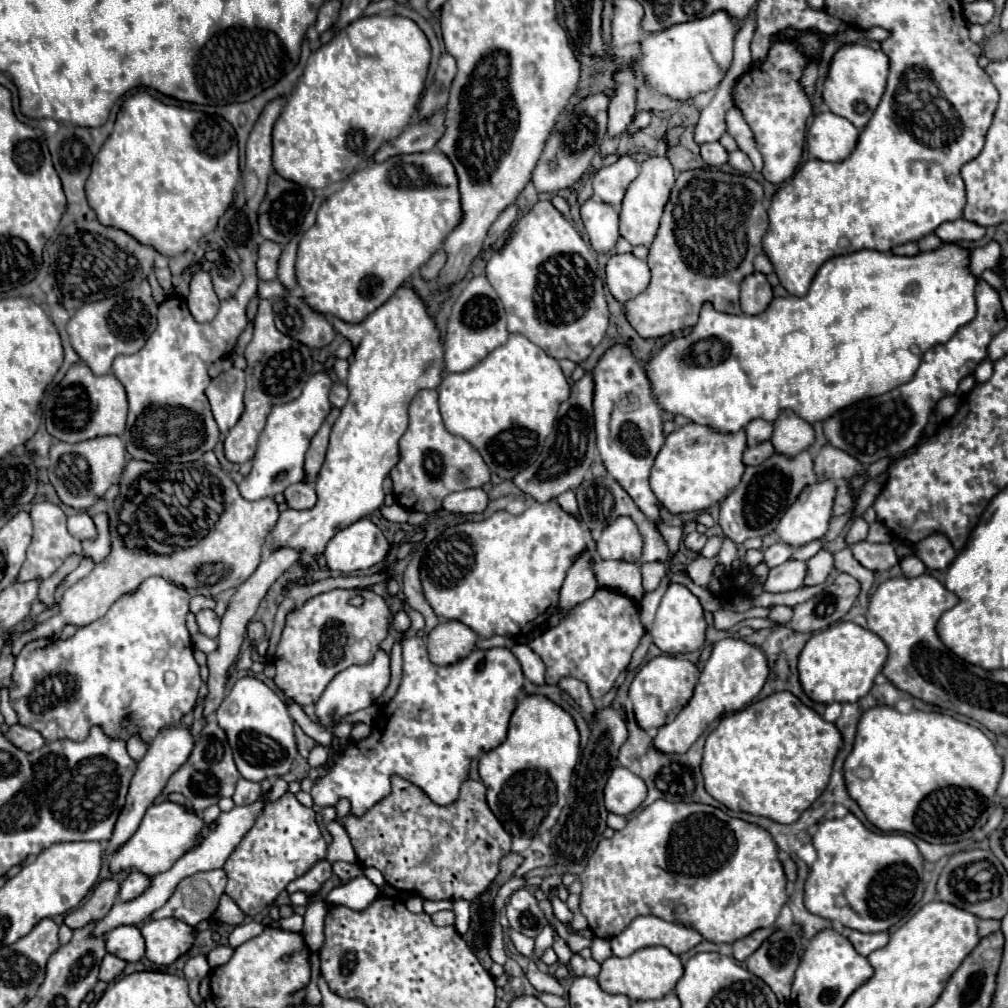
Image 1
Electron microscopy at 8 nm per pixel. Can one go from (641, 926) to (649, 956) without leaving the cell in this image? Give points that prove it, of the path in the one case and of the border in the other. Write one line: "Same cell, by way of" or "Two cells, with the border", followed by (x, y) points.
Two cells, with the border (613, 954), (616, 957), (628, 957), (634, 951), (644, 947), (662, 946), (667, 947), (674, 955), (680, 956)

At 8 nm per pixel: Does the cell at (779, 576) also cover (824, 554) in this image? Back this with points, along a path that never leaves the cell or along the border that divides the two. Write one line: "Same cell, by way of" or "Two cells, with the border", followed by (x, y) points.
Two cells, with the border (804, 585), (804, 579), (806, 578), (807, 573), (806, 560)

